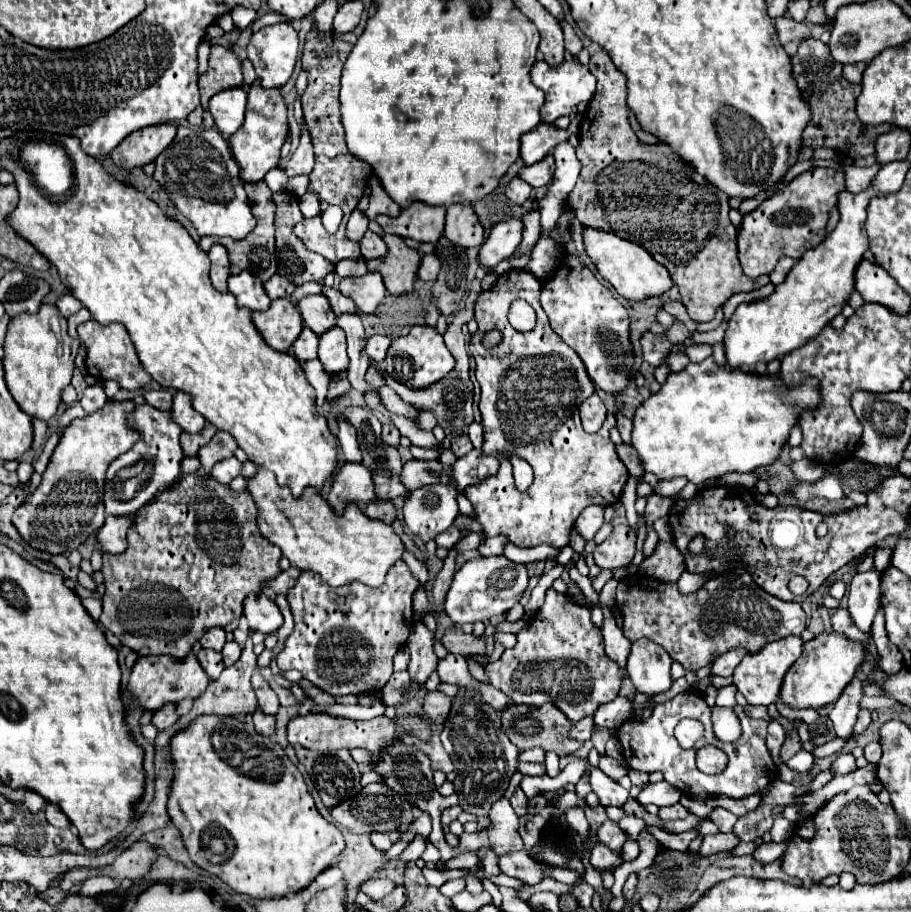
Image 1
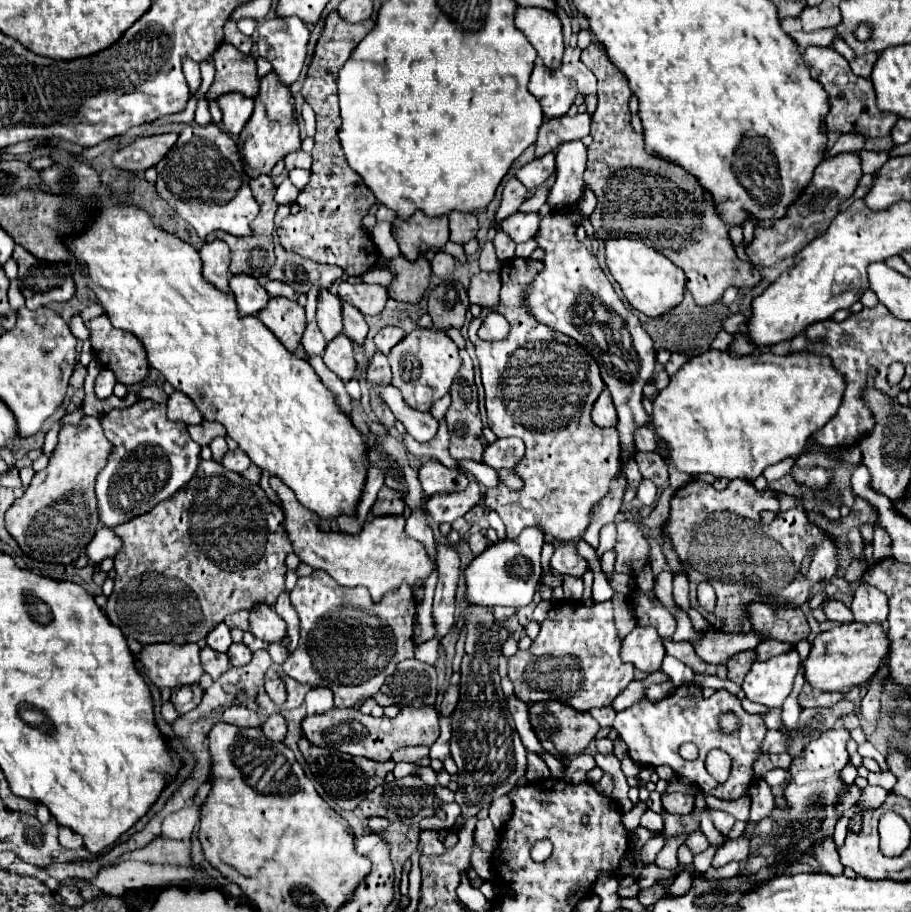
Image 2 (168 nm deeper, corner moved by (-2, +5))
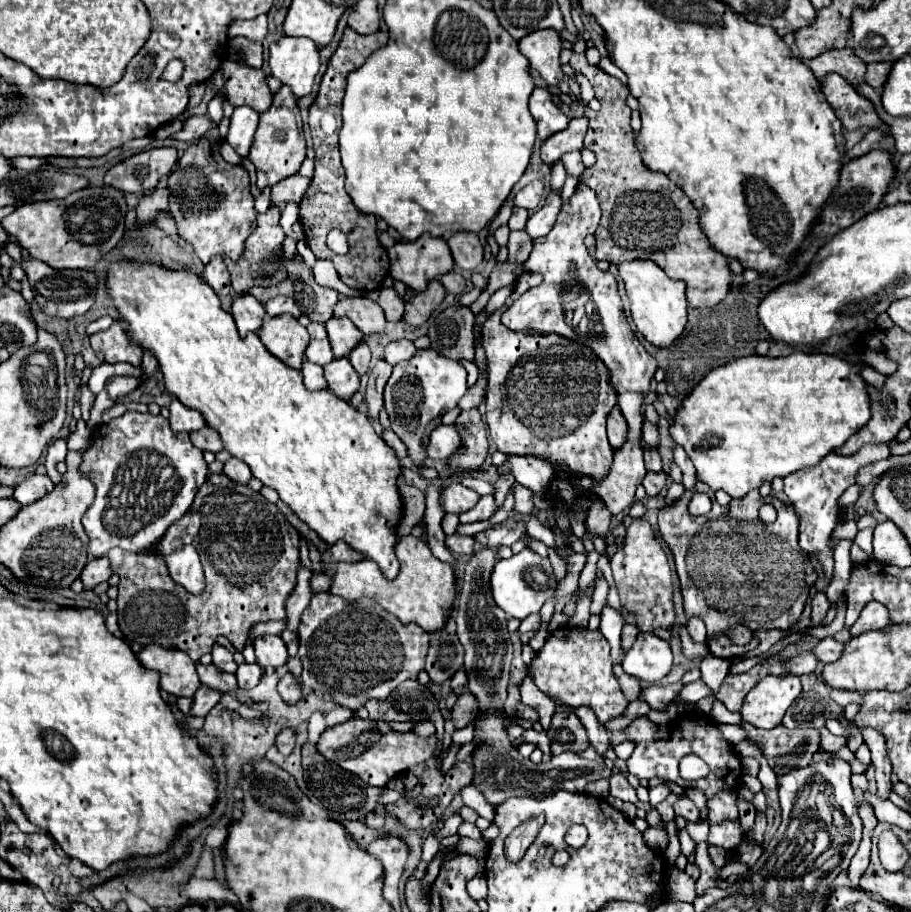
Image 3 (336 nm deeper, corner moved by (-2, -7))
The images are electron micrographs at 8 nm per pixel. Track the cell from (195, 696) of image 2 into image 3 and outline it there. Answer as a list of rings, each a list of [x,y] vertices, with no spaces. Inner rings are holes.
[[[198,688],[194,694],[194,706],[192,706],[192,716],[206,716],[222,698],[222,692],[212,690],[212,688]]]

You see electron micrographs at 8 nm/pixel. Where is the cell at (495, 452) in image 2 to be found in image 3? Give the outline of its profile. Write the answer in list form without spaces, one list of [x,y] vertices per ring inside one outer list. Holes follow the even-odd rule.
[[[512,454],[506,464],[500,466],[500,472],[510,470],[518,484],[530,488],[532,492],[546,492],[550,480],[556,476],[554,466],[548,460],[534,456],[516,456]]]

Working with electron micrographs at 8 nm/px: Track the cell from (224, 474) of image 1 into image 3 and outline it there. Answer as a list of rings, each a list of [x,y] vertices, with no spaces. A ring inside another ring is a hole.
[[[230,458],[230,460],[224,464],[224,474],[230,476],[234,482],[242,482],[242,484],[246,484],[246,482],[252,478],[250,468],[248,468],[242,460],[238,460],[238,458]]]

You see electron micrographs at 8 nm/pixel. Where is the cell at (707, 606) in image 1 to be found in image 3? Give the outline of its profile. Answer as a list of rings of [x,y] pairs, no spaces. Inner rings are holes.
[[[828,636],[828,638],[822,638],[822,640],[816,644],[814,654],[818,656],[818,660],[820,660],[822,664],[832,664],[832,662],[840,660],[842,650],[844,650],[844,644],[840,644],[840,642],[836,642],[832,636]]]

